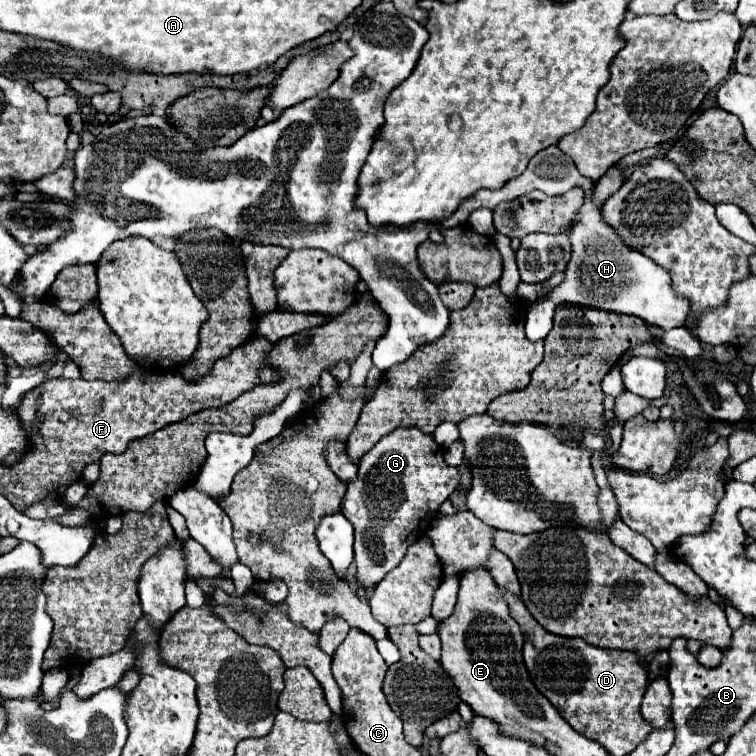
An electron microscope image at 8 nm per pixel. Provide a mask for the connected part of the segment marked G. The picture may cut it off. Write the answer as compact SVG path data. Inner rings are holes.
M408 427L396 429L388 433L382 441L378 441L360 461L358 461L358 477L348 483L348 491L344 495L342 513L354 527L354 553L356 553L356 583L362 589L374 587L382 581L382 577L394 569L402 557L406 555L408 543L412 545L426 533L426 525L438 515L440 505L450 497L450 493L460 483L460 473L456 467L450 467L444 461L444 447L434 441L432 435Z

